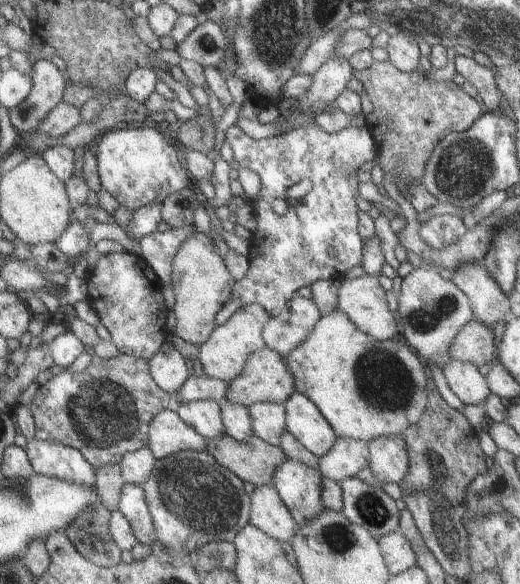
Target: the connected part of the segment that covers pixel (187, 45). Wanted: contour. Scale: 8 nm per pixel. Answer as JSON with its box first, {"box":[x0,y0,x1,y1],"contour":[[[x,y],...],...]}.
{"box":[174,21,226,67],"contour":[[[211,21],[198,24],[181,42],[176,44],[174,51],[179,58],[193,60],[202,67],[218,65],[226,52],[226,40],[222,30]]]}

